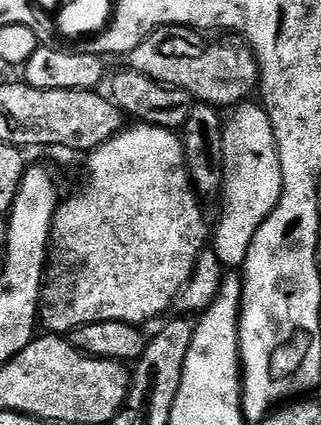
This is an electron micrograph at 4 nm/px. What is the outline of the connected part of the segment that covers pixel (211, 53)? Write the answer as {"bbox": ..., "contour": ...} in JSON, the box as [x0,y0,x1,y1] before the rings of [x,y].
{"bbox":[127,25,260,107],"contour":[[[166,25],[156,29],[132,53],[127,54],[127,68],[150,79],[190,94],[197,102],[217,107],[235,107],[247,102],[260,84],[260,64],[247,44],[223,45],[220,41],[203,41],[195,29]]]}

